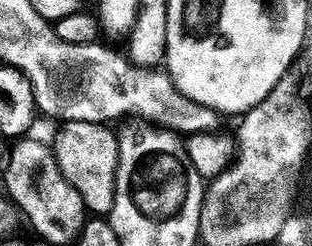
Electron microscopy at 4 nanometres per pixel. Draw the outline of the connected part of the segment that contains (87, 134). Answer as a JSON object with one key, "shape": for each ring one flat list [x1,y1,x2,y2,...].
{"shape":[[65,121,57,129,60,130,57,131,56,138,51,138,50,144,66,183,70,183,70,187,74,187,78,195,82,195,82,203,89,214,108,214,116,190,116,172,120,158,118,137,108,130,111,128,107,124]]}

